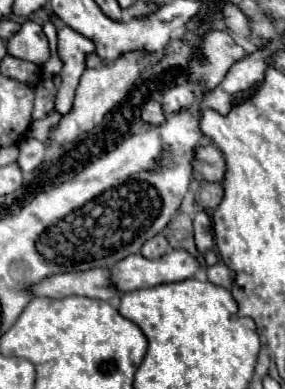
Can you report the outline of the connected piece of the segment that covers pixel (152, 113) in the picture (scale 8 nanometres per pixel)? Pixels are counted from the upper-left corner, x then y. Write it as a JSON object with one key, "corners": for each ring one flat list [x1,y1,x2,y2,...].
{"corners":[[149,100,143,110,141,110,141,118,147,122,147,124,161,124,165,120,165,114,161,110,161,104,155,102,155,100]]}

